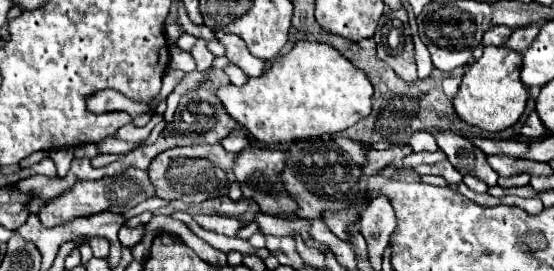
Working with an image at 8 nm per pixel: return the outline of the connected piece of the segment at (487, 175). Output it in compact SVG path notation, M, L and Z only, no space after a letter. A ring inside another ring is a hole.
M436 131L434 133L438 147L448 155L448 161L462 173L462 175L476 175L482 181L486 181L490 187L496 185L498 173L488 165L486 155L474 147L468 139L462 135L456 135L452 131Z

